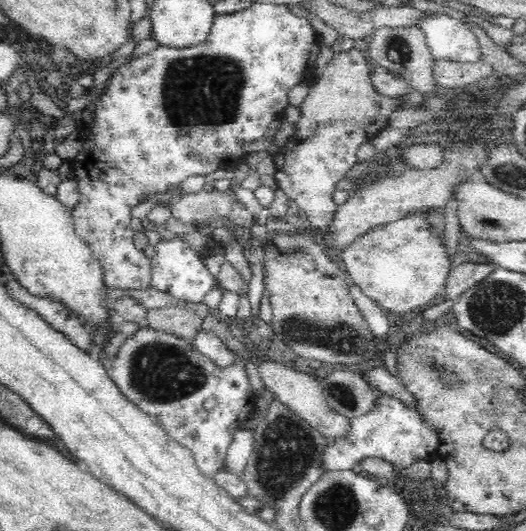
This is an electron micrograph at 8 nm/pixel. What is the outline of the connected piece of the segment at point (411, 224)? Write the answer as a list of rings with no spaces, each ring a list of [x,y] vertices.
[[[445,207],[422,208],[401,220],[379,225],[349,244],[350,246],[340,256],[342,267],[347,273],[349,281],[359,286],[363,293],[374,300],[385,312],[406,316],[413,310],[422,309],[422,306],[428,306],[428,304],[430,306],[434,298],[442,296],[445,292],[445,284],[454,270],[454,265],[451,264],[451,256],[449,256],[443,240],[445,228],[436,229],[430,223],[432,212],[441,212],[444,216]]]

